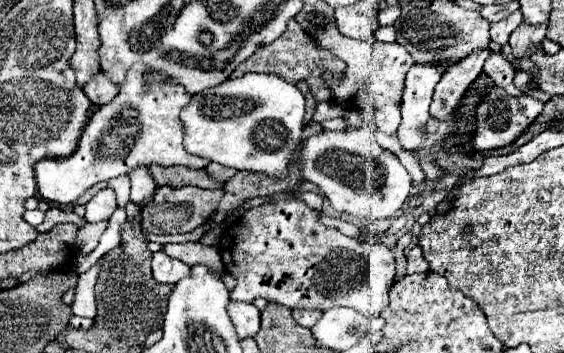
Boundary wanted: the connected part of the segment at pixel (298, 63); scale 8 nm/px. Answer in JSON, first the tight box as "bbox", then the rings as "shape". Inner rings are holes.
{"bbox":[231,20,345,102],"shape":[[[289,20],[287,24],[287,30],[273,42],[273,44],[267,44],[263,48],[257,48],[257,52],[253,56],[249,56],[249,60],[245,60],[243,64],[239,64],[239,68],[231,74],[231,78],[241,78],[245,76],[247,72],[269,72],[269,74],[277,74],[281,76],[283,80],[291,82],[291,84],[297,84],[301,80],[305,80],[317,100],[319,102],[331,102],[335,100],[331,88],[327,86],[325,82],[325,74],[341,74],[345,72],[345,62],[339,60],[337,56],[333,56],[329,50],[321,48],[311,36],[307,36],[307,32],[297,24],[297,20]]]}

